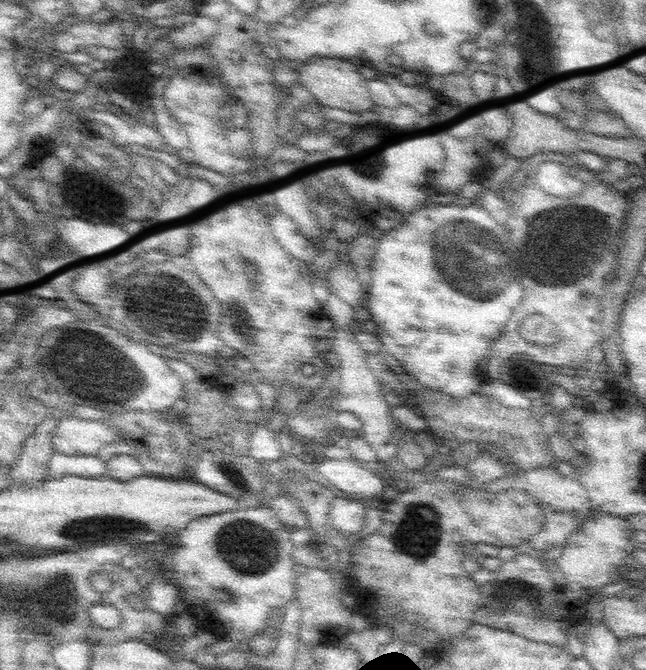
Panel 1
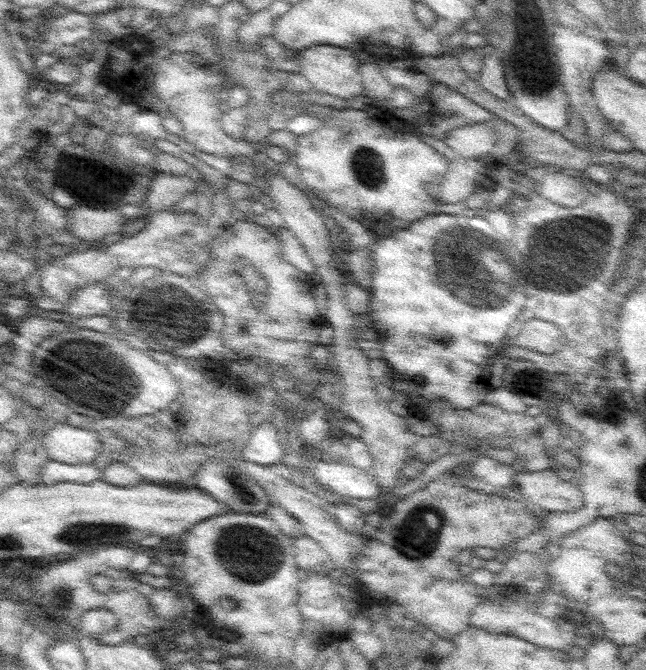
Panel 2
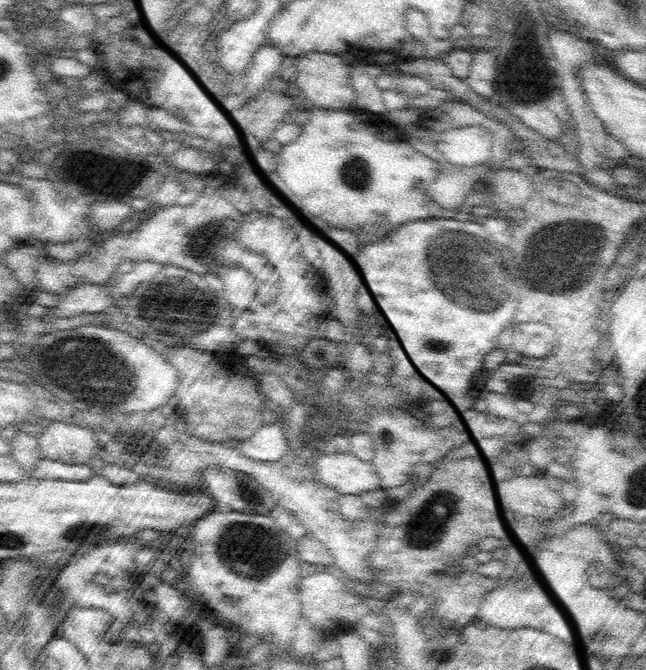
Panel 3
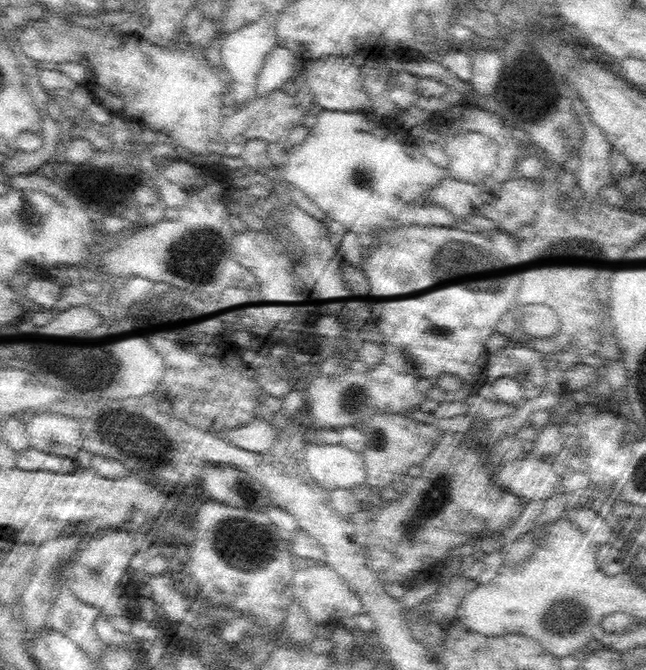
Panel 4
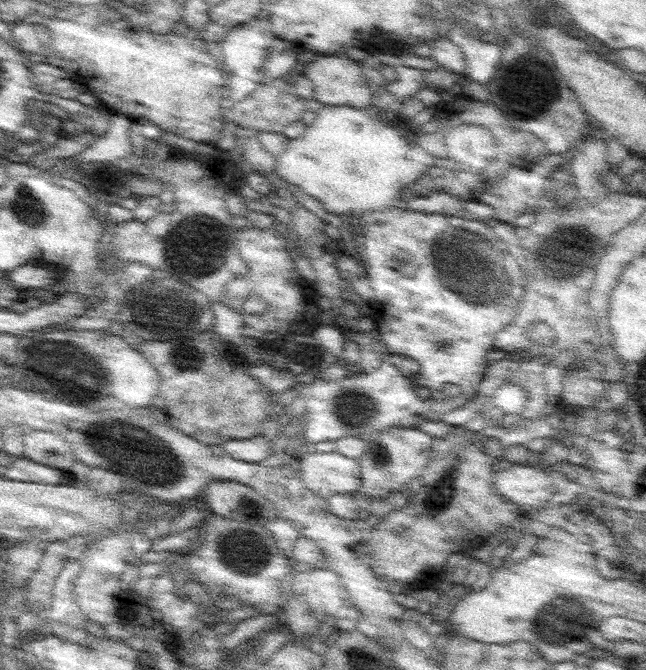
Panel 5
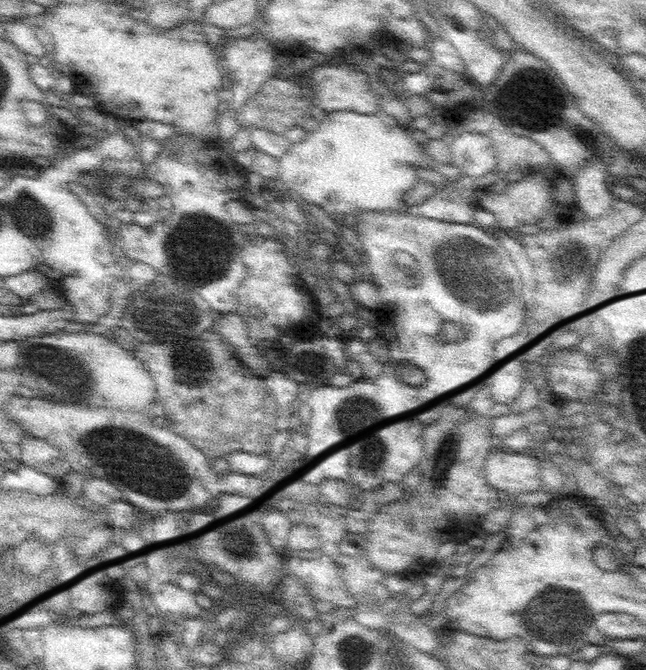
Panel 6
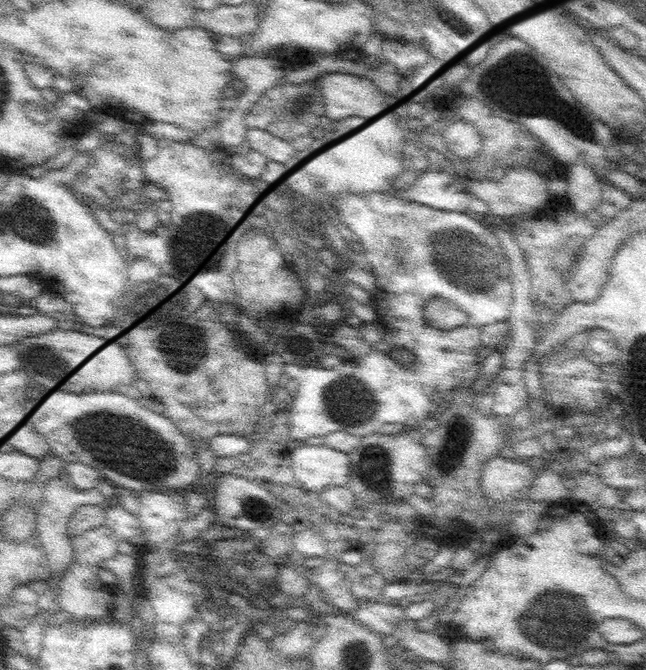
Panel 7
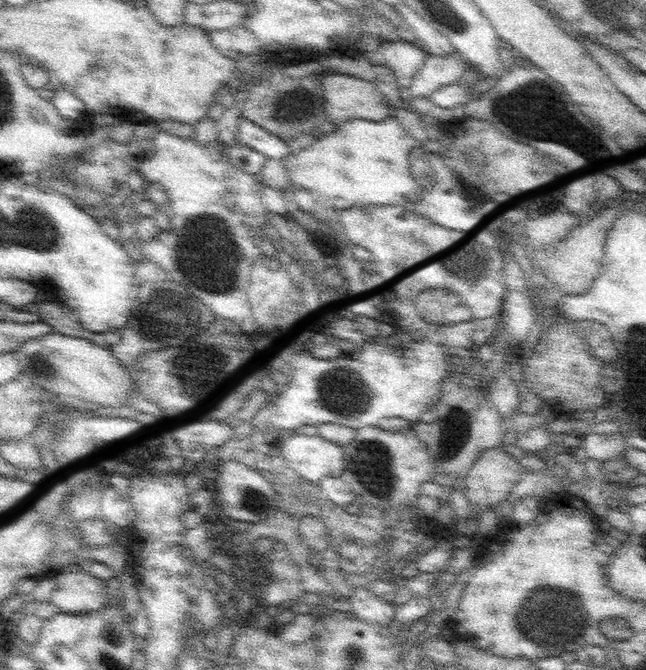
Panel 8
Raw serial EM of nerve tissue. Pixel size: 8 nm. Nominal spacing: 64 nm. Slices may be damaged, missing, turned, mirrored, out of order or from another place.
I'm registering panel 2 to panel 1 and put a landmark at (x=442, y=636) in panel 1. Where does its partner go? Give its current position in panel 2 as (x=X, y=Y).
(x=443, y=639)

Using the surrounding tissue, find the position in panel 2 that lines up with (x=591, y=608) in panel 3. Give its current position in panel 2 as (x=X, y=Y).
(x=606, y=598)

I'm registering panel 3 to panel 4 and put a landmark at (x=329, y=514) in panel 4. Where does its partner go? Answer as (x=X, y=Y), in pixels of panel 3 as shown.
(x=336, y=518)

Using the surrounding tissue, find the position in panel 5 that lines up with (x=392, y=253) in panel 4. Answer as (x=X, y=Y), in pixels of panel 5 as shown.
(x=391, y=242)

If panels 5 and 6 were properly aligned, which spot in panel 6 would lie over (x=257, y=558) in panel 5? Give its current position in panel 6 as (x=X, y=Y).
(x=252, y=548)

